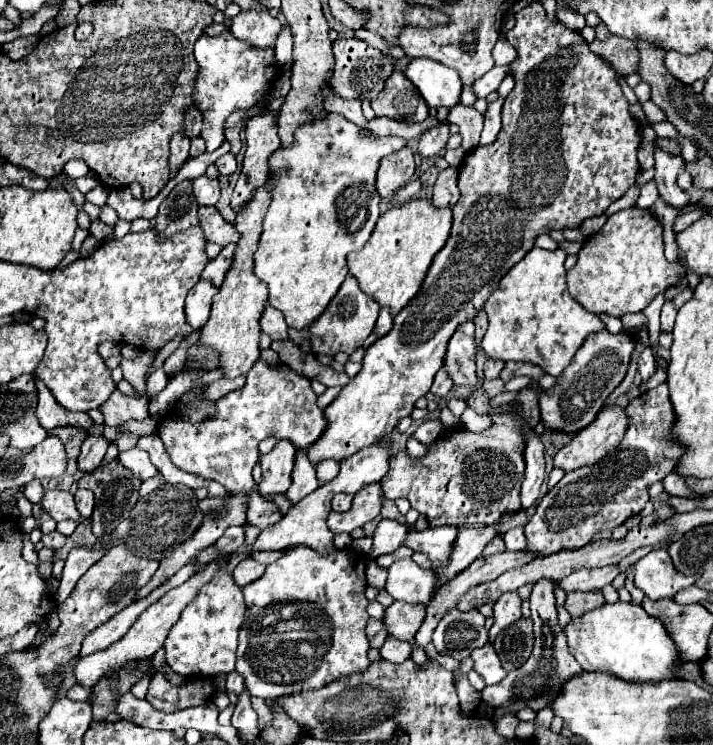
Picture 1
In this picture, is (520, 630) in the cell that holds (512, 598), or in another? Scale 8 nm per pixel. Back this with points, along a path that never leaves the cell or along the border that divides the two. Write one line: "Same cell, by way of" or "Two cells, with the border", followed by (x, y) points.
Two cells, with the border (493, 644), (497, 635), (503, 629), (510, 627), (517, 619), (521, 619), (522, 616)

